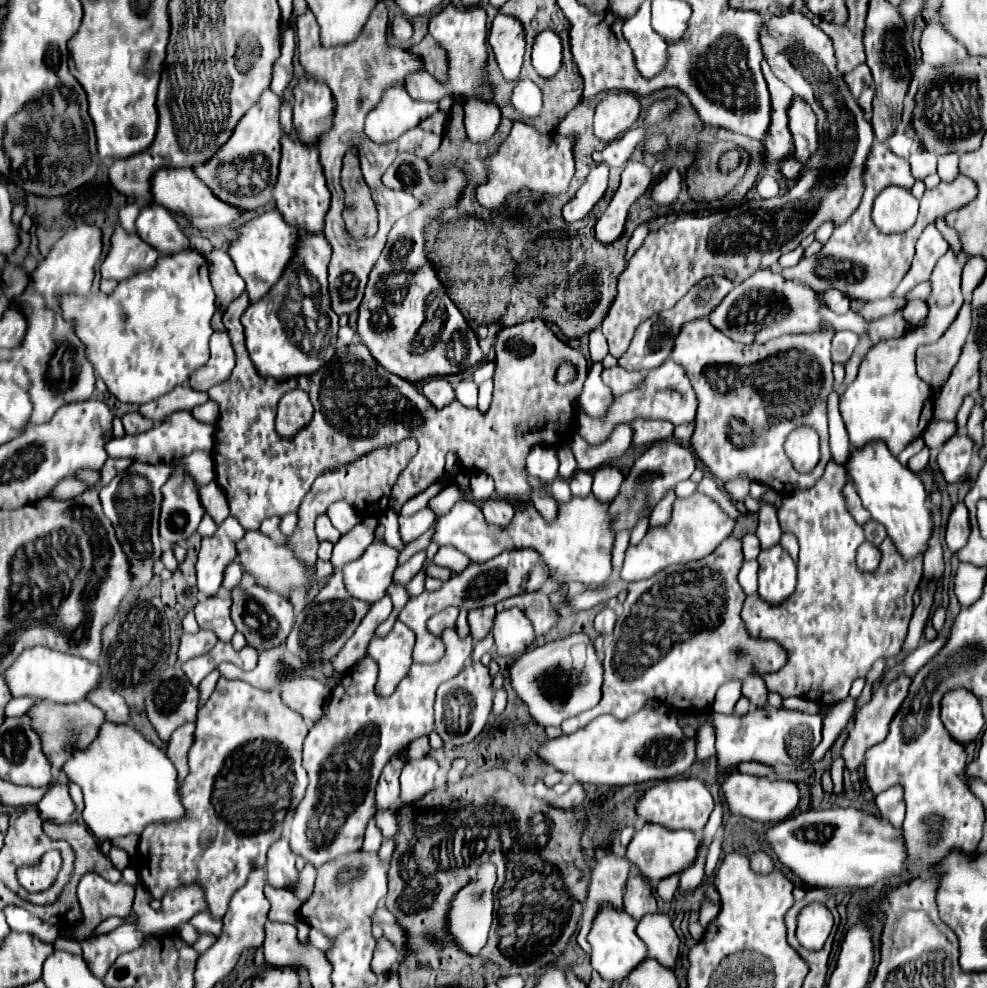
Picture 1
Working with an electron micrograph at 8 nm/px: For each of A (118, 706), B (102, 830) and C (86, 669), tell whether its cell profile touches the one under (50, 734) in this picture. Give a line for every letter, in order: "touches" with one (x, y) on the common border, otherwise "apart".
A: touches (98, 707)
B: touches (86, 745)
C: touches (62, 702)

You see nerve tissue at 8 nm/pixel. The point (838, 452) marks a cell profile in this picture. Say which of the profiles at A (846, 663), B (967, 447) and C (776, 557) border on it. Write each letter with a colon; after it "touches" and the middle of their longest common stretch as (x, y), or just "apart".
A: touches (837, 462)
B: apart
C: apart

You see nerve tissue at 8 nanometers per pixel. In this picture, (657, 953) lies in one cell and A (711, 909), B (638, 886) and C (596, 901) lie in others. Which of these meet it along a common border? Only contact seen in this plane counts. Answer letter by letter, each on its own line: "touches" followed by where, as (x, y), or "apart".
A: apart
B: touches (646, 915)
C: apart

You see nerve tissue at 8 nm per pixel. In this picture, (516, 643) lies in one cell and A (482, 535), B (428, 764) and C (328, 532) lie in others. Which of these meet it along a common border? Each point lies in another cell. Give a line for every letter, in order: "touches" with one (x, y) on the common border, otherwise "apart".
A: apart
B: apart
C: apart

